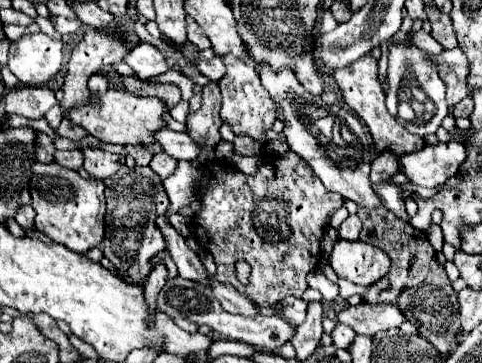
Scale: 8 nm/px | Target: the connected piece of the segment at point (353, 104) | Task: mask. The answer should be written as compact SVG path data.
M371 53L359 57L355 63L343 67L343 69L335 69L333 73L341 93L343 93L343 101L361 117L361 121L369 127L369 133L373 135L373 141L375 141L375 147L377 151L381 149L393 149L397 155L403 155L403 153L411 153L411 151L417 151L419 147L425 145L425 141L417 135L409 135L399 123L395 117L389 115L387 107L385 107L385 93L383 93L383 87L381 83L377 81L377 61L373 59Z

